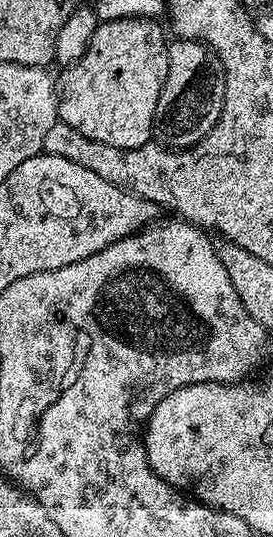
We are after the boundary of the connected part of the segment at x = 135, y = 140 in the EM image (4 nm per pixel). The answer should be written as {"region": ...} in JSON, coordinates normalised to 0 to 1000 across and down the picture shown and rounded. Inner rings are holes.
{"region":[[[564,34],[549,35],[396,35],[366,41],[355,61],[341,61],[341,76],[326,76],[326,91],[311,91],[311,106],[297,114],[260,119],[256,125],[227,127],[223,138],[209,147],[209,182],[216,186],[216,220],[212,227],[238,233],[267,233],[282,248],[311,248],[341,263],[370,263],[385,270],[429,270],[443,277],[487,277],[535,266],[557,264],[560,238],[568,235],[568,205],[590,166],[604,158],[604,143],[619,128],[619,73],[597,67],[597,58],[579,50]]]}

